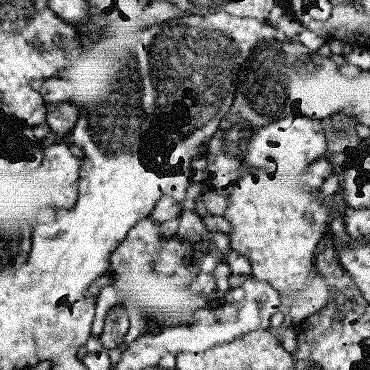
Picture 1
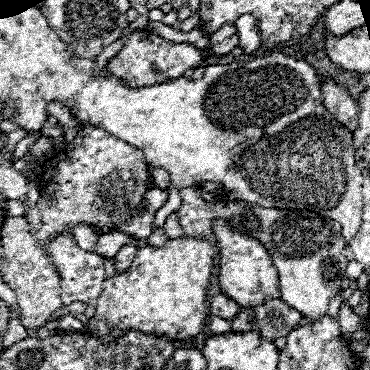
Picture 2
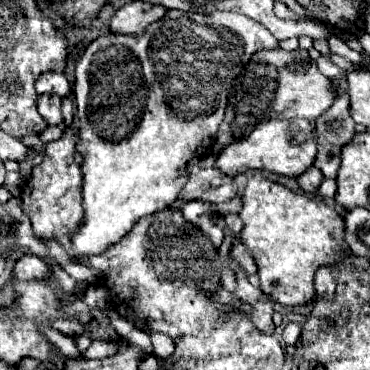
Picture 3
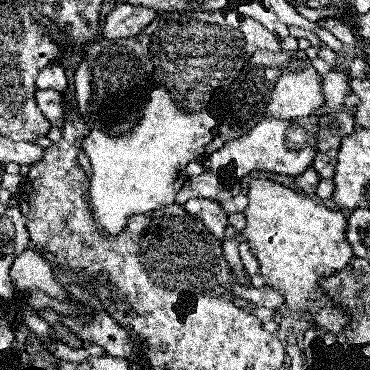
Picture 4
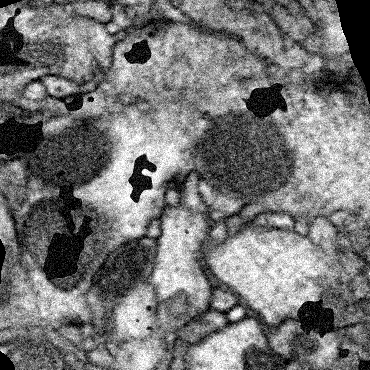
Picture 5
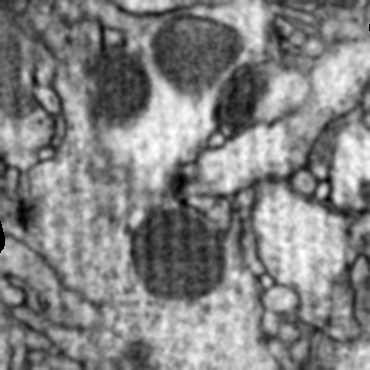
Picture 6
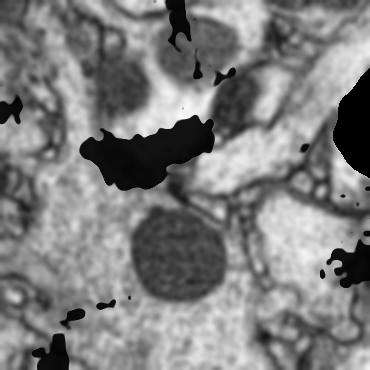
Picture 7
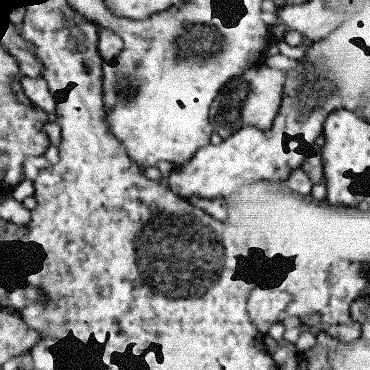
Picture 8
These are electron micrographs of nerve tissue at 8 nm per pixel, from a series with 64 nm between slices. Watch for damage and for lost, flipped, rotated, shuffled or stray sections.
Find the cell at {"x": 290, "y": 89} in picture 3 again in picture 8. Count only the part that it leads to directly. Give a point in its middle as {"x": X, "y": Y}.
{"x": 253, "y": 99}

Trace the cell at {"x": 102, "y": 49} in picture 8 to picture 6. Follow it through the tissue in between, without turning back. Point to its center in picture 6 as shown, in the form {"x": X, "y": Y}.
{"x": 113, "y": 37}

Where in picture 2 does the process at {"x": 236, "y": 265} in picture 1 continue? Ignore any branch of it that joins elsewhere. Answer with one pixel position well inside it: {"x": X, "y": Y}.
{"x": 122, "y": 262}

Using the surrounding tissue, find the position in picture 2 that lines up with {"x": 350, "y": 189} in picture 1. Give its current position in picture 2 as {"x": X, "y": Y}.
{"x": 221, "y": 346}

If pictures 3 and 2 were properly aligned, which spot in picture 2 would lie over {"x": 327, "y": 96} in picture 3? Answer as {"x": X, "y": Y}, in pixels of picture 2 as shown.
{"x": 306, "y": 301}

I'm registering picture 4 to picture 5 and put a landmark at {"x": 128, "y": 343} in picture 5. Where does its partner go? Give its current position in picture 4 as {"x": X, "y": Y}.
{"x": 314, "y": 78}

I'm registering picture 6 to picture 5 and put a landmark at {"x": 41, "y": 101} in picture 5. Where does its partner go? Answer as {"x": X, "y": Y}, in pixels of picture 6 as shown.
{"x": 57, "y": 80}

